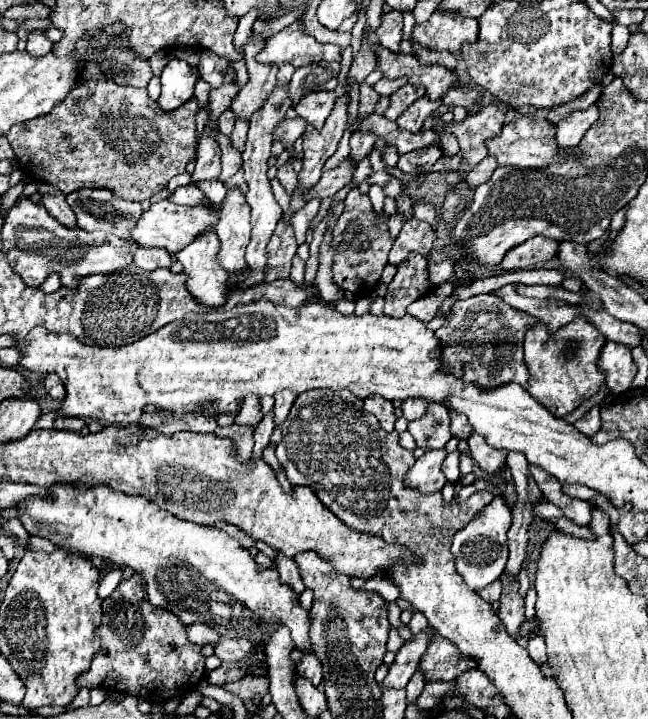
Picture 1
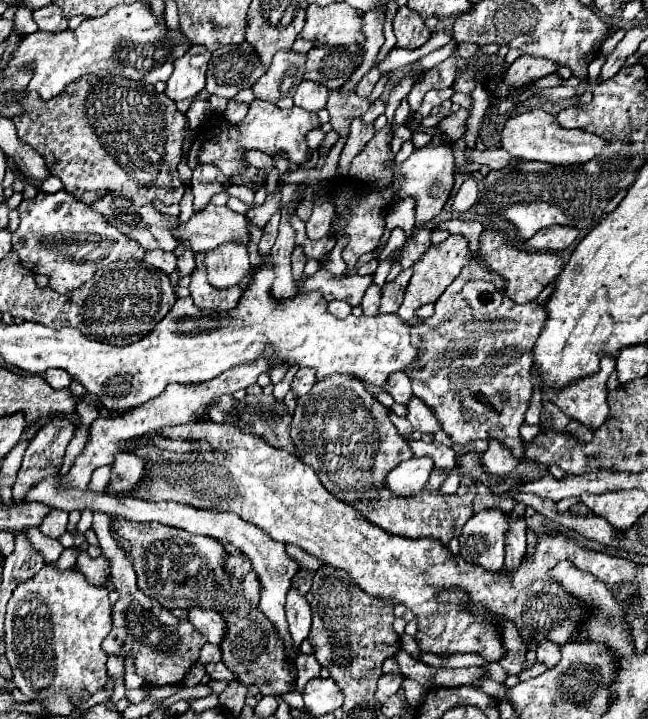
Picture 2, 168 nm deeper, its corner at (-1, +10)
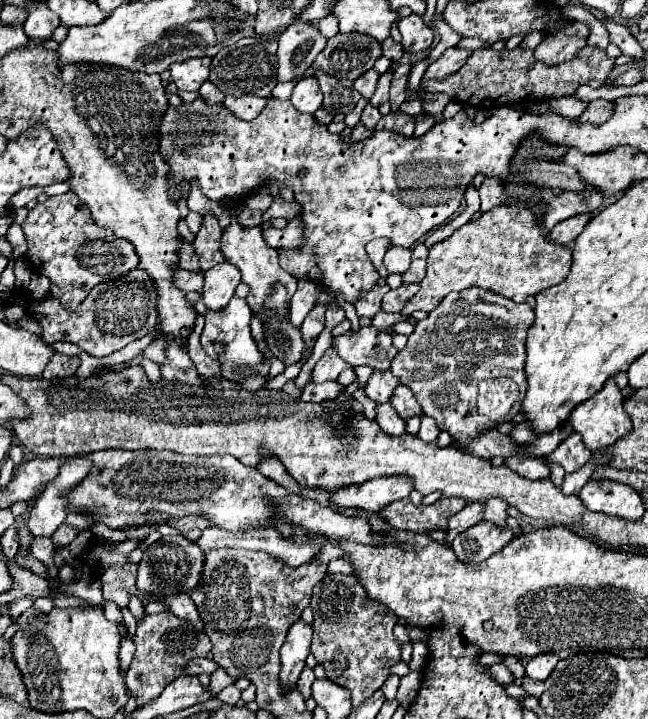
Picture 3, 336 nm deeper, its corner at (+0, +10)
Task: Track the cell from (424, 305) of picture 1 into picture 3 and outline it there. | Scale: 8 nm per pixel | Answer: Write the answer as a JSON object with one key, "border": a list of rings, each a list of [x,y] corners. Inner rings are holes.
{"border":[[[492,207],[478,221],[468,221],[454,235],[436,243],[428,255],[428,273],[420,283],[420,291],[404,305],[402,313],[412,315],[416,309],[432,311],[450,291],[480,287],[516,303],[524,303],[528,295],[536,295],[546,287],[566,279],[572,265],[572,251],[566,245],[552,243],[540,229],[530,209]]]}

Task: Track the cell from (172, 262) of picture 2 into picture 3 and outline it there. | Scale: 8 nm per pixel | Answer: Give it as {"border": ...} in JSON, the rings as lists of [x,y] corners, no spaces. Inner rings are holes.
{"border":[[[178,269],[178,277],[174,277],[174,283],[184,293],[190,293],[190,291],[200,293],[204,289],[204,277],[200,273],[190,273],[190,271],[184,271],[184,269]]]}

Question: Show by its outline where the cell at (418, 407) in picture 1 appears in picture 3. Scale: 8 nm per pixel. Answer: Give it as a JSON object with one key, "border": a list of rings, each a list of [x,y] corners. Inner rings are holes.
{"border":[[[374,371],[372,377],[368,379],[366,385],[366,395],[374,401],[374,403],[386,403],[390,401],[390,395],[394,393],[394,389],[400,385],[398,377],[392,375],[392,371]]]}

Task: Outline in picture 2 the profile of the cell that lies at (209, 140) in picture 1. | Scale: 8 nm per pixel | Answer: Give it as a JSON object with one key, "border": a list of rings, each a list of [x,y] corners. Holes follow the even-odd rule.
{"border":[[[197,163],[193,177],[191,177],[191,189],[193,189],[193,211],[203,209],[203,205],[209,203],[209,199],[219,193],[225,191],[225,187],[231,183],[227,179],[221,169],[213,163]]]}

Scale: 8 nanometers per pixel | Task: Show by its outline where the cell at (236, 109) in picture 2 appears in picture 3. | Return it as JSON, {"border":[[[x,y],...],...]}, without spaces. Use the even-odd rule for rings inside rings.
{"border":[[[228,95],[224,99],[224,105],[240,119],[254,119],[260,115],[260,111],[266,107],[266,99],[260,99],[260,97],[250,97],[250,95],[242,95],[242,97],[232,97]]]}

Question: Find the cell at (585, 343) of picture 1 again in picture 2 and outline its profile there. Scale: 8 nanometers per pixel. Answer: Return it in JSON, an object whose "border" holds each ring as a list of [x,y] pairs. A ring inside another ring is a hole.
{"border":[[[609,355],[601,357],[599,371],[595,375],[581,377],[561,389],[543,389],[543,399],[555,403],[567,417],[581,421],[597,429],[607,417],[607,379],[615,369],[615,359]]]}

